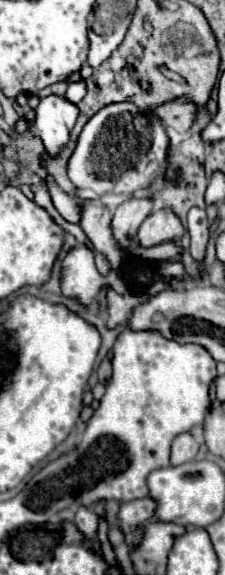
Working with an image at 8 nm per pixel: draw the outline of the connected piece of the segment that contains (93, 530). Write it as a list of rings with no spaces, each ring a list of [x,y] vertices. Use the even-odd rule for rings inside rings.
[[[79,507],[77,509],[77,515],[75,515],[75,525],[77,529],[85,535],[87,541],[97,541],[97,525],[99,525],[99,519],[95,513],[91,513],[87,507]]]

